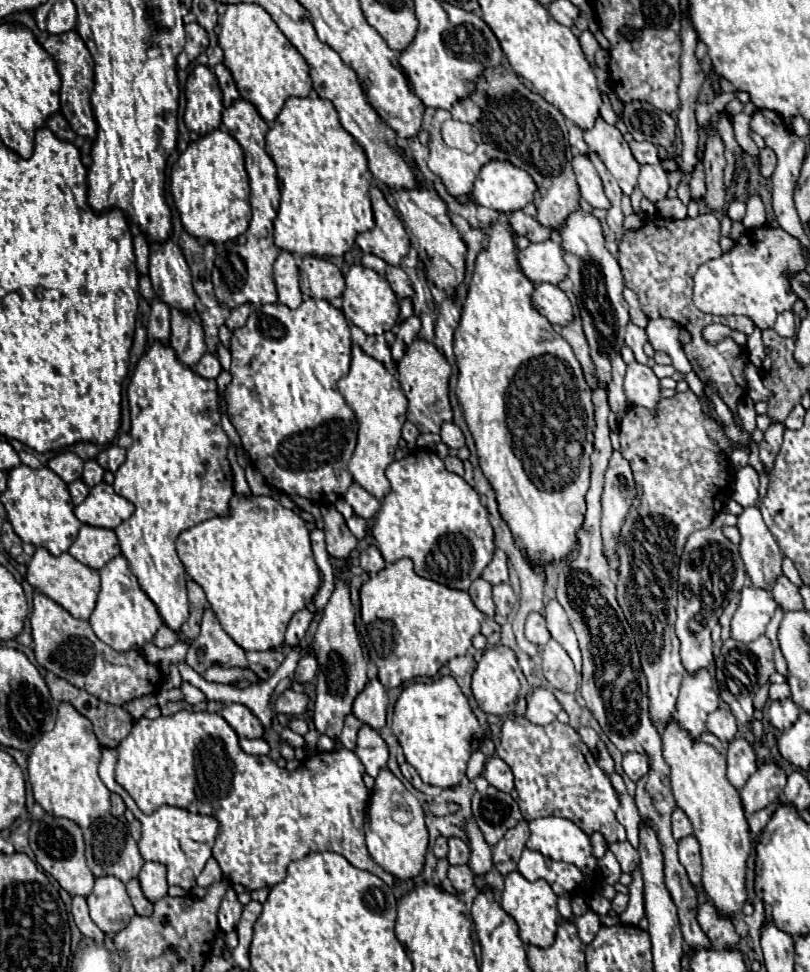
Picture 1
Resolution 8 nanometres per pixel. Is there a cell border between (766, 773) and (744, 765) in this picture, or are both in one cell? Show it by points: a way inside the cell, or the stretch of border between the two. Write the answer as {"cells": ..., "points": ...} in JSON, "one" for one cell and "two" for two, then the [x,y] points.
{"cells":"two","points":[[740,791],[743,789],[743,786],[745,786],[745,784],[747,783],[747,780],[757,771],[758,765]]}

